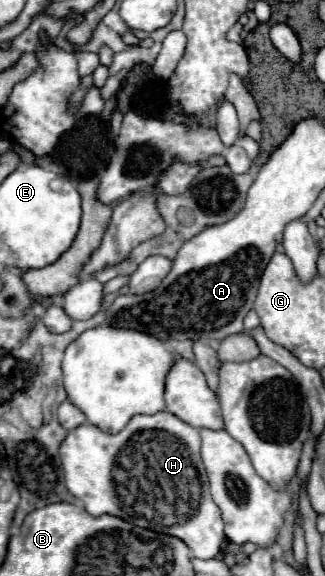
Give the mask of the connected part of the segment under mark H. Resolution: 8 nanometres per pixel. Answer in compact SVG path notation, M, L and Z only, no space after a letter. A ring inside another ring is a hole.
M168 411L154 415L136 415L116 435L104 433L98 427L84 423L66 435L64 443L60 445L60 459L68 491L90 515L114 515L142 529L178 537L198 559L214 559L220 553L222 543L226 541L224 521L218 505L210 497L206 471L200 459L200 431L184 423L176 415ZM164 509L174 509L174 515L164 515Z

